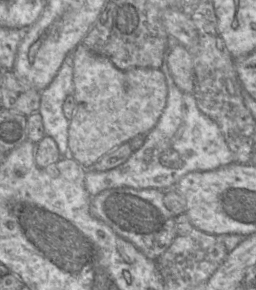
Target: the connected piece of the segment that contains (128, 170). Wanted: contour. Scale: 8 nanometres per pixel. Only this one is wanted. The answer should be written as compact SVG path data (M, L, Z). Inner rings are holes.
M168 36L162 65L159 68L165 77L167 100L157 124L145 135L143 145L133 151L122 165L104 172L97 172L92 168L86 170L85 188L91 197L104 190L123 187L166 191L174 188L189 172L211 171L234 163L233 155L218 125L198 109L193 93L181 91L170 75L167 58L176 44L178 41Z

